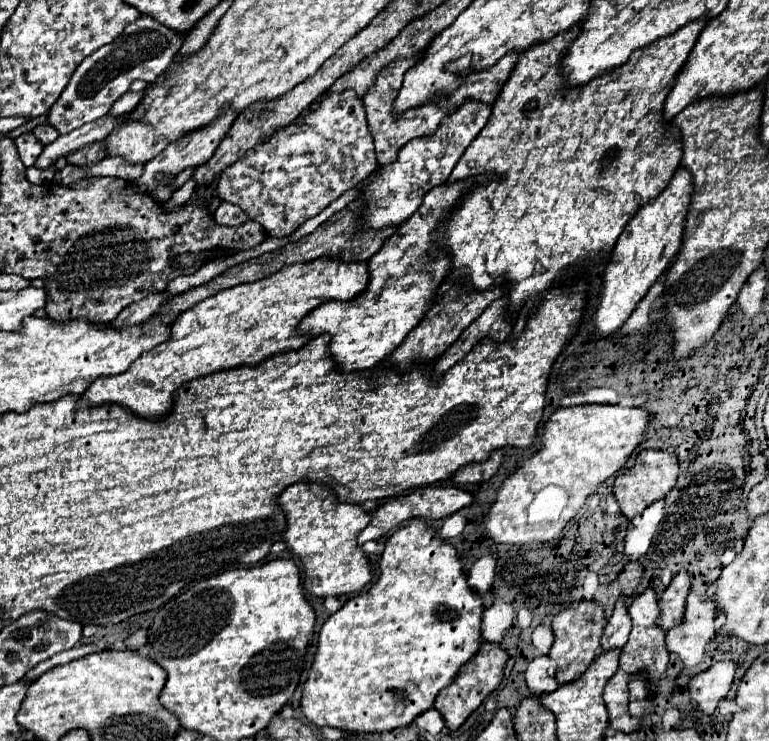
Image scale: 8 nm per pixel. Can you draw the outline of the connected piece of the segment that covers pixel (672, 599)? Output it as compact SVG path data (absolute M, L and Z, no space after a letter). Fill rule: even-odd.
M685 571L677 573L671 581L671 585L665 589L663 597L659 599L659 619L657 625L667 633L669 629L681 625L683 621L683 613L685 613L685 599L689 595L691 583L689 583L689 575Z

